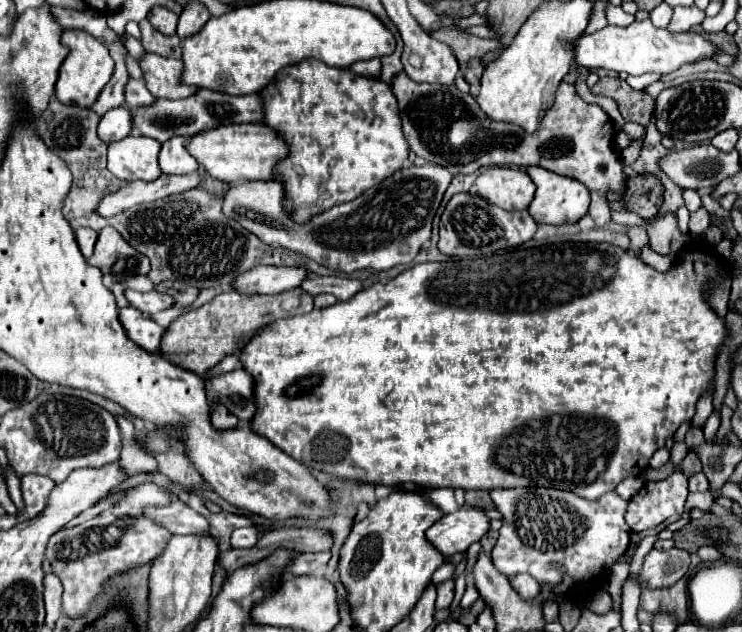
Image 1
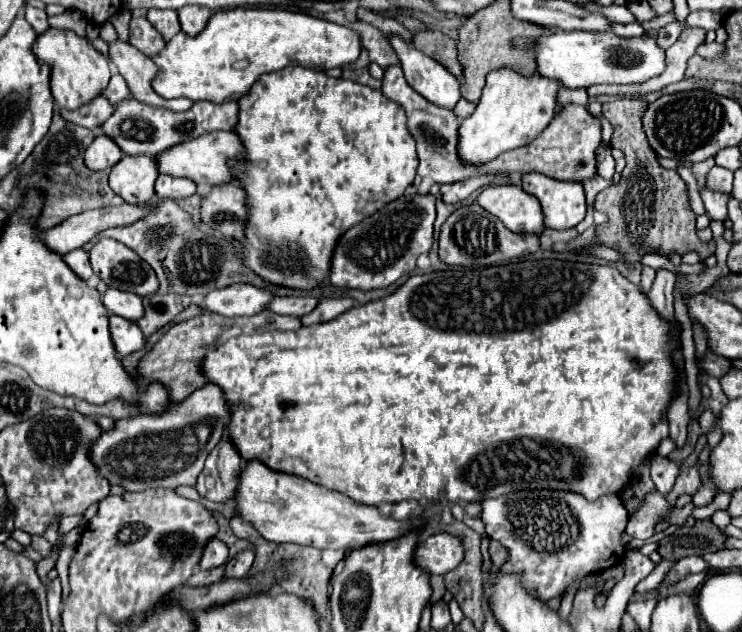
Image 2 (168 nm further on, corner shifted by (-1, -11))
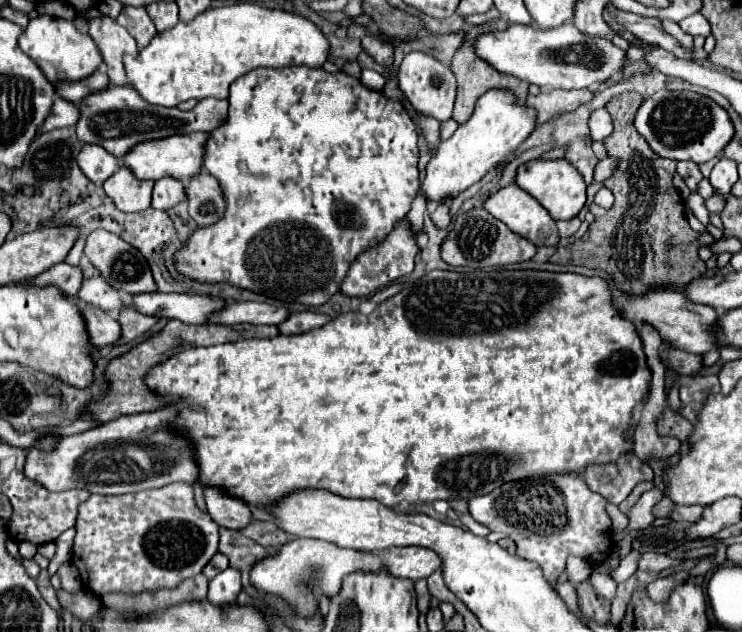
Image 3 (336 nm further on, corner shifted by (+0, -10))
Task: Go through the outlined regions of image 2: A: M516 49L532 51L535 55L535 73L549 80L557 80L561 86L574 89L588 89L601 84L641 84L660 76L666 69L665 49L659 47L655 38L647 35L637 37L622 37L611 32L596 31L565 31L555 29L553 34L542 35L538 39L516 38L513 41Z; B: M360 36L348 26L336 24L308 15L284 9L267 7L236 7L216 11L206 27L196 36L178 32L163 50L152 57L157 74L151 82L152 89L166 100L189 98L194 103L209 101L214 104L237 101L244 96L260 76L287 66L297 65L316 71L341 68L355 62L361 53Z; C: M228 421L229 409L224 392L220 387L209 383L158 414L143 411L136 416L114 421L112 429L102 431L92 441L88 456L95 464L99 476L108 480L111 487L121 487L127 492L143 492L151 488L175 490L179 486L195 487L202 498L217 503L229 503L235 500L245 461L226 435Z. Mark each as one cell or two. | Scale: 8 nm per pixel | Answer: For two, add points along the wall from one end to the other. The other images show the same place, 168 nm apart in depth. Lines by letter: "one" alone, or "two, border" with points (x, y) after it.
A: one
B: one
C: two, border (225, 433), (208, 453), (203, 468), (197, 476), (195, 487)

